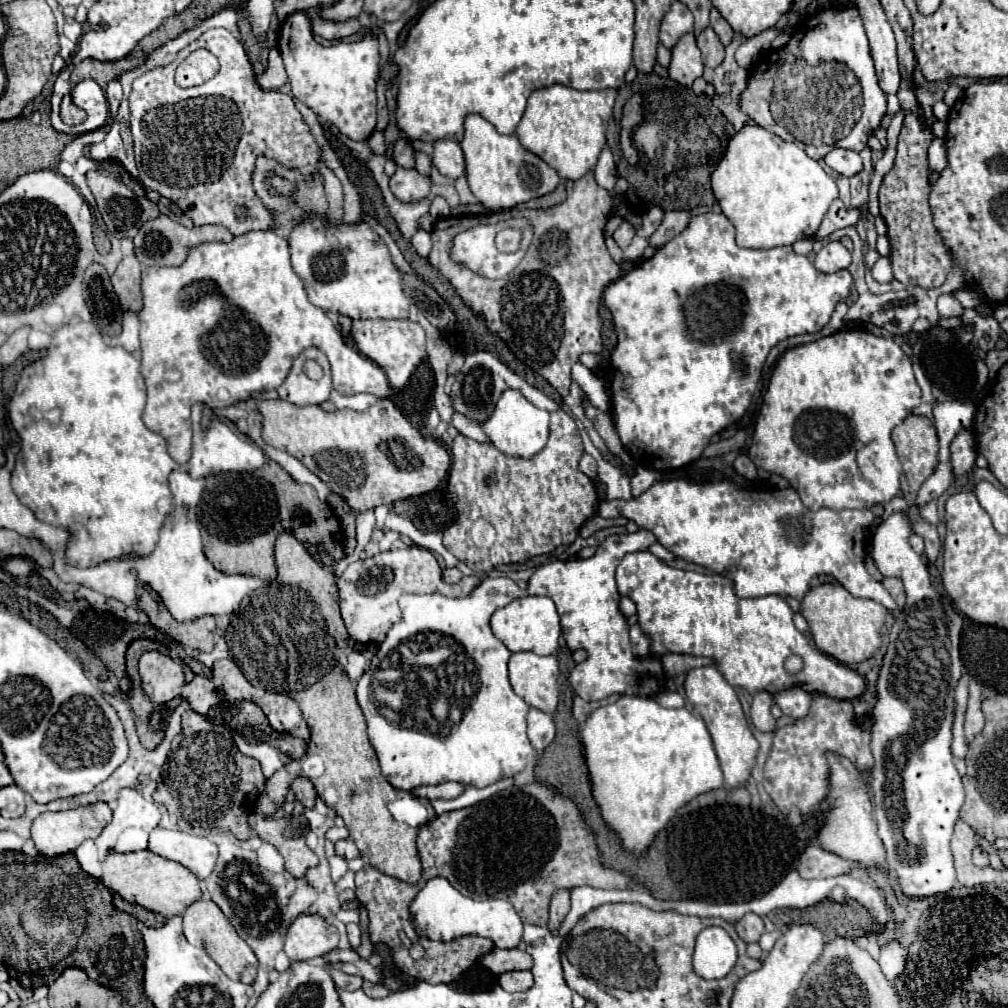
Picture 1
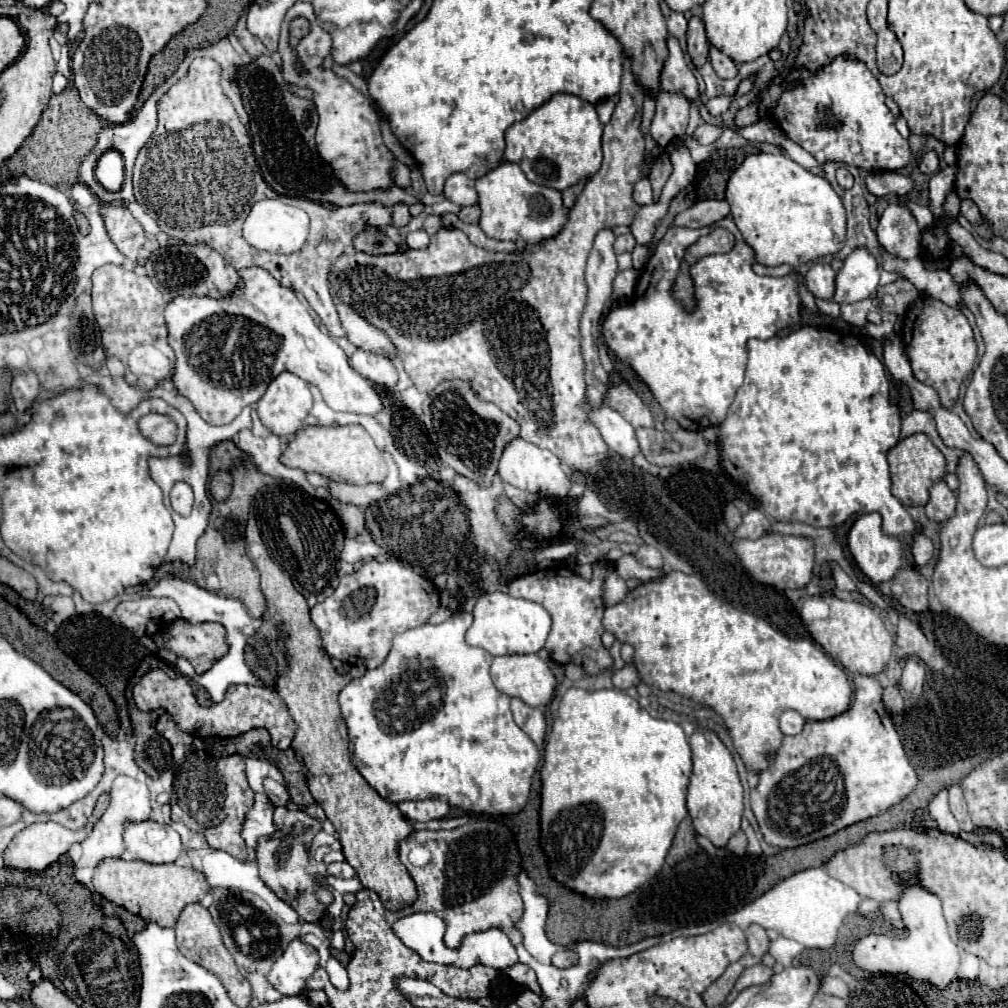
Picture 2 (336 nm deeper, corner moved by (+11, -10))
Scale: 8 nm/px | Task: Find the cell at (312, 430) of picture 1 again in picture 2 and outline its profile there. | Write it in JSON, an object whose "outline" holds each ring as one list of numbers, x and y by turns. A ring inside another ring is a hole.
{"outline":[[345,425,345,427,301,427,287,443,281,463,293,469,301,469,305,473,319,473,337,483,349,485,369,485,383,483,387,475,387,467,381,451,375,447,373,439,361,425]]}

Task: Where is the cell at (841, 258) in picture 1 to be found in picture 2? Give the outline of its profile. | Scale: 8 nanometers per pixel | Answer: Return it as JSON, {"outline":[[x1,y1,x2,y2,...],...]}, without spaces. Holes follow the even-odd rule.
{"outline":[[815,263,805,275,805,285,817,299,831,299,835,291,835,271,827,263]]}

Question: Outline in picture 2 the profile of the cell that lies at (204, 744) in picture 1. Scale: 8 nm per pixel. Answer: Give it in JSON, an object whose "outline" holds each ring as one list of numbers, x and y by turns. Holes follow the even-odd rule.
{"outline":[[163,713,157,721,159,733,167,737,173,747,175,759,175,781,173,781,173,821,185,823,191,831,203,829,205,839,211,847,231,853,233,857,245,861,247,849,245,841,241,839,241,827,245,823,247,811,253,807,255,793,249,789,245,779,245,761,243,757,229,755,229,757,213,757,205,751,197,751,193,745,193,737,183,733,177,723,171,719,169,713]]}

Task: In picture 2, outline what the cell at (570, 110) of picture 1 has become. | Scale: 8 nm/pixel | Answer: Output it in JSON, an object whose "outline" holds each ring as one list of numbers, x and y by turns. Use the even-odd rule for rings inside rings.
{"outline":[[557,93,541,107,533,109,523,121,505,131,505,161,517,163,529,181,563,191,581,179,595,175,601,167,603,125,591,103,577,95]]}

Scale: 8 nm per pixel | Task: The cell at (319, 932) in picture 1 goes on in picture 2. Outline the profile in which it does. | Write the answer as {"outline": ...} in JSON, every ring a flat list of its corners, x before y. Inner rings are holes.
{"outline":[[293,939,283,955,269,971,269,983,281,995,299,995,305,989,305,981,319,967,319,953,315,947]]}

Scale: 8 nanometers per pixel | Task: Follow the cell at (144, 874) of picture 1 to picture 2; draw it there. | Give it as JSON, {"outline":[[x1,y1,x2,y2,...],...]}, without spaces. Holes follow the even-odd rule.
{"outline":[[103,859,95,867,93,887,107,901,125,907,129,913,143,917,145,921,155,921,161,927,173,927,181,909,189,903,201,901,201,893,209,891,209,883,203,873,175,863,151,865,145,861,123,861,123,859]]}

